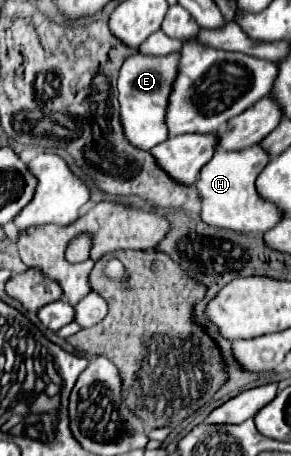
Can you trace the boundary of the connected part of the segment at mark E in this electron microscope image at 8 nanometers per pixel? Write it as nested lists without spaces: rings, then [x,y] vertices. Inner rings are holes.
[[[136,52],[134,56],[130,56],[124,66],[120,68],[120,76],[118,76],[118,102],[120,102],[120,124],[124,128],[124,136],[126,140],[140,150],[152,150],[156,144],[160,144],[162,140],[168,138],[168,130],[164,128],[164,108],[168,102],[168,92],[172,90],[172,80],[176,76],[176,60],[180,58],[180,54],[176,56],[164,56],[164,58],[154,58],[154,56],[140,56],[140,52]]]

